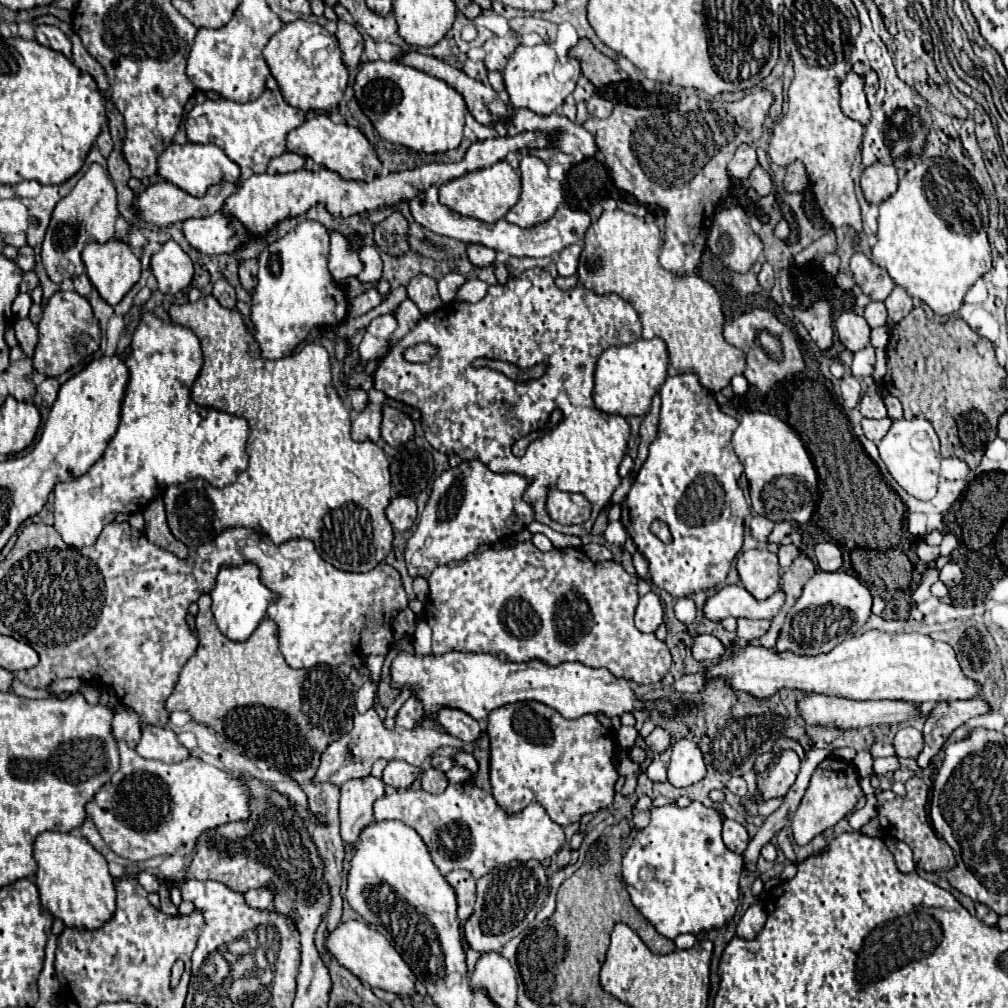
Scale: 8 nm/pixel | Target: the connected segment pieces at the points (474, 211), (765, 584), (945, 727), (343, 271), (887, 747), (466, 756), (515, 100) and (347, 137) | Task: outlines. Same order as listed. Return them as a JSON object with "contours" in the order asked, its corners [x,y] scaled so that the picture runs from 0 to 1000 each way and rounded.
{"contours":[[[[494,160],[488,166],[460,172],[458,176],[452,176],[437,184],[437,199],[440,199],[444,207],[460,211],[460,215],[470,215],[480,221],[496,219],[512,203],[514,195],[516,195],[516,174],[502,160]]],[[[746,545],[734,549],[730,563],[740,586],[750,594],[762,594],[766,588],[770,588],[770,584],[774,584],[774,561],[770,551],[762,545]]],[[[974,693],[929,697],[917,711],[917,735],[919,735],[919,739],[909,753],[911,761],[915,761],[915,763],[921,761],[923,753],[935,743],[940,729],[948,721],[958,717],[962,711],[976,709],[980,705],[982,705],[982,701]]],[[[327,231],[327,271],[333,279],[339,279],[343,275],[353,275],[359,269],[359,261],[355,257],[355,249],[345,247],[343,233],[339,231]]],[[[867,737],[863,747],[865,747],[865,751],[885,751],[887,749],[887,739],[883,739],[883,737]]],[[[454,747],[452,751],[450,751],[450,755],[456,759],[456,761],[462,761],[462,763],[466,763],[466,765],[474,765],[474,757],[472,757],[472,753],[466,749],[466,747]]],[[[536,43],[530,47],[514,45],[500,68],[500,82],[502,82],[502,90],[506,94],[508,106],[512,106],[512,108],[522,106],[522,108],[530,110],[532,114],[546,114],[558,106],[558,102],[563,94],[567,94],[575,74],[577,74],[575,61],[571,61],[563,55],[554,57],[552,51],[548,49],[548,45],[544,45],[544,43]]],[[[313,114],[302,120],[302,124],[298,124],[296,128],[290,128],[290,132],[286,132],[284,136],[284,148],[288,152],[312,158],[315,164],[323,166],[325,170],[335,172],[343,180],[347,178],[369,180],[377,170],[377,160],[373,158],[371,148],[367,146],[365,138],[353,126],[345,126],[341,122],[333,124],[323,114]]]]}

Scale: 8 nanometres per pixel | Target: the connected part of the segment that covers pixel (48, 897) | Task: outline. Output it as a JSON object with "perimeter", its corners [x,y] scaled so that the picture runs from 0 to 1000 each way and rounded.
{"perimeter":[[[46,824],[34,834],[34,852],[38,856],[36,880],[40,884],[40,894],[54,910],[62,912],[65,920],[97,922],[113,908],[113,870],[103,850],[99,850],[81,828]]]}

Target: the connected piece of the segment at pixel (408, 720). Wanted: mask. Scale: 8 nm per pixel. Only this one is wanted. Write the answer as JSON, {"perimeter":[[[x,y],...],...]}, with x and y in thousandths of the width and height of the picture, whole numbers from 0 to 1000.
{"perimeter":[[[407,691],[407,693],[403,693],[403,697],[397,701],[397,705],[395,705],[395,709],[393,709],[393,721],[409,723],[409,721],[413,721],[419,713],[421,713],[419,699],[415,697],[413,691]]]}

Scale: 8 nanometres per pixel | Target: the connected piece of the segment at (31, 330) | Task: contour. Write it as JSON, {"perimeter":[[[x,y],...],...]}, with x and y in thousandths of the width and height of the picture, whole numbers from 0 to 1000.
{"perimeter":[[[20,316],[16,322],[16,336],[22,344],[22,348],[32,354],[34,352],[34,346],[36,346],[36,340],[38,340],[38,326],[36,322],[30,318],[30,316]]]}

